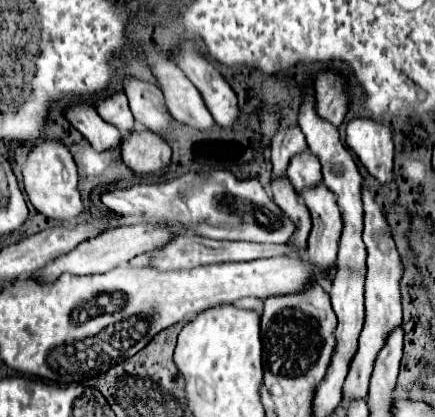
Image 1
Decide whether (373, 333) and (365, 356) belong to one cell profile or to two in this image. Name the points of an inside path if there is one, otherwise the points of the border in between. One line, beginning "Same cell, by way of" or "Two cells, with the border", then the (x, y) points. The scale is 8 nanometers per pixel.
Same cell, by way of (370, 345)

